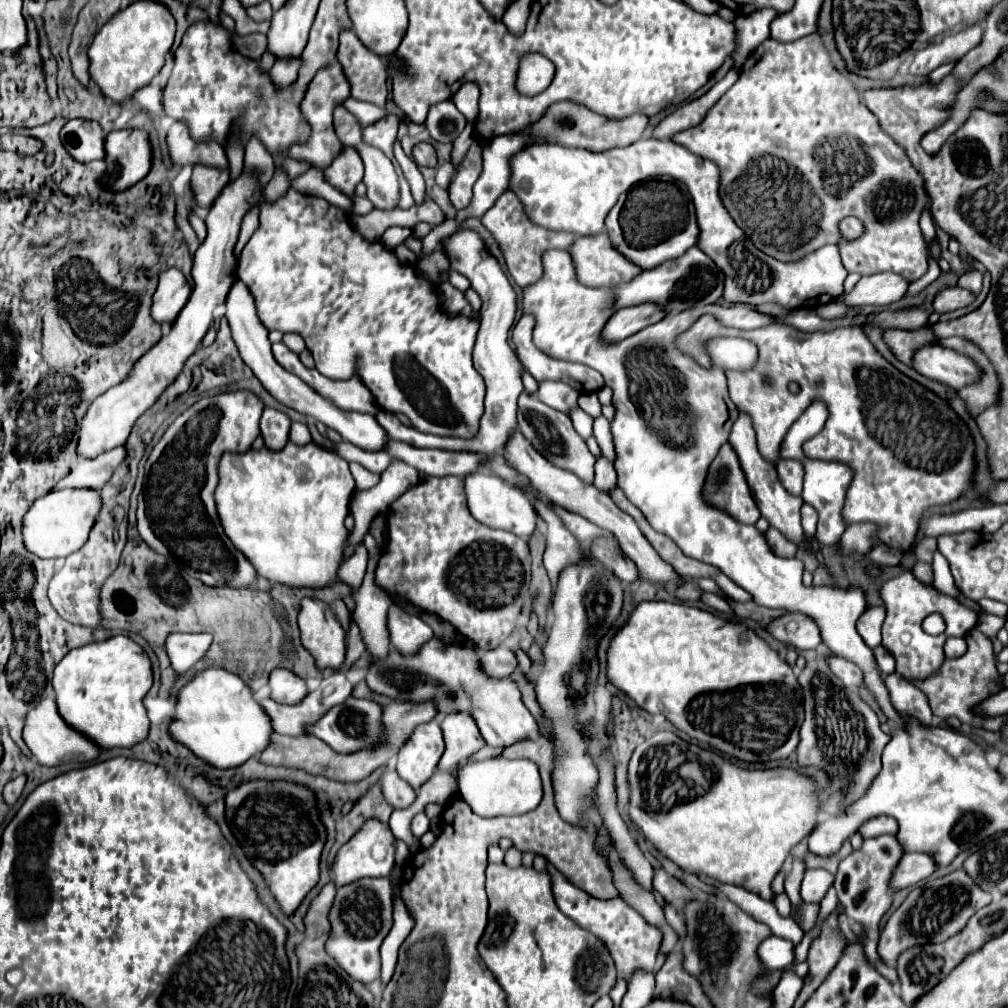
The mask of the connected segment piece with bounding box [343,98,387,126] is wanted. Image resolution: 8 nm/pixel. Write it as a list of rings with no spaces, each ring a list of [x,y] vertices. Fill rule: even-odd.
[[[347,98],[347,100],[343,102],[343,106],[345,106],[351,114],[355,114],[355,116],[359,118],[361,126],[373,124],[373,122],[377,122],[377,120],[381,120],[381,118],[387,116],[387,110],[385,110],[385,108],[373,106],[373,104],[369,104],[369,102],[359,102],[359,100],[355,100],[355,98]]]

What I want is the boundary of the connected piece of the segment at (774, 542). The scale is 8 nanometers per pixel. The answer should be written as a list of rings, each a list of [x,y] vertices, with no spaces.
[[[769,528],[767,530],[767,542],[771,544],[773,552],[779,554],[779,556],[795,556],[797,550],[799,550],[799,546],[795,542],[787,540],[777,528]]]

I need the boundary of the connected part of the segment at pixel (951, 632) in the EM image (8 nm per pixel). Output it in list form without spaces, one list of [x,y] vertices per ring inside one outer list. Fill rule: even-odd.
[[[905,571],[900,576],[884,583],[879,588],[879,593],[887,612],[885,622],[883,622],[883,646],[895,656],[897,674],[905,678],[923,680],[931,676],[935,670],[939,670],[939,666],[945,660],[945,654],[943,654],[945,640],[949,636],[965,636],[977,624],[975,610],[963,606],[961,602],[955,602],[949,596],[939,594],[933,586],[921,584],[911,571]],[[933,612],[941,614],[947,626],[945,632],[939,636],[929,636],[921,628],[921,622]]]

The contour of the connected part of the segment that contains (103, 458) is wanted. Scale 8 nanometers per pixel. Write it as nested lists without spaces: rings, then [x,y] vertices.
[[[119,446],[111,452],[103,452],[97,458],[81,460],[65,478],[61,478],[53,490],[61,488],[91,488],[99,490],[113,474],[113,470],[119,466],[119,462],[125,458],[125,446]]]

